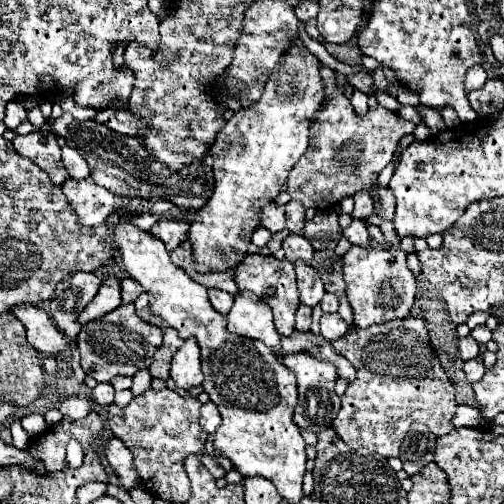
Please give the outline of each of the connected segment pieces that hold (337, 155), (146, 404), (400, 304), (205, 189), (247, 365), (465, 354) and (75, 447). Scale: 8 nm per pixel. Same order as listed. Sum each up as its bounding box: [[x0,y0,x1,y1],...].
[[288,67,414,221],[108,389,208,503],[342,241,416,329],[48,113,214,209],[114,223,306,503],[458,335,478,361],[66,439,84,469]]

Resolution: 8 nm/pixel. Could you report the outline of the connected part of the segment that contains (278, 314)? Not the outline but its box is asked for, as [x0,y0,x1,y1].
[234,255,300,337]

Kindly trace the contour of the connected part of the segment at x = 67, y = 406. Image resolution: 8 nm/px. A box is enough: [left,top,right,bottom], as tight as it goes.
[59,392,91,421]

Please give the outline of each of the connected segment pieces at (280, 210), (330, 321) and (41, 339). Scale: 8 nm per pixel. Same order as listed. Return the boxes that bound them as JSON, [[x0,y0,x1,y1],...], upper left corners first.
[[260,205,286,233],[320,313,348,339],[12,305,78,355]]

